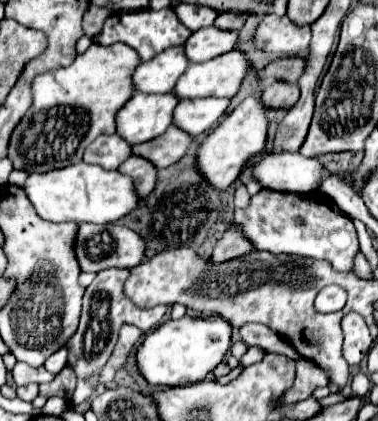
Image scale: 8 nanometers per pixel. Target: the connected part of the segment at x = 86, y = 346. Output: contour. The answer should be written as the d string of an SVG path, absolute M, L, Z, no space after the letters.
M104 269L94 277L94 281L88 285L88 289L84 293L80 327L66 343L68 365L74 367L74 371L78 375L78 387L72 397L72 405L84 403L98 389L98 373L102 371L102 365L106 365L106 361L116 345L120 327L124 323L138 327L142 333L148 333L150 329L154 329L160 323L162 315L166 313L166 307L152 307L152 309L134 307L134 303L128 301L126 295L122 293L122 285L124 285L126 277L128 277L126 269Z

